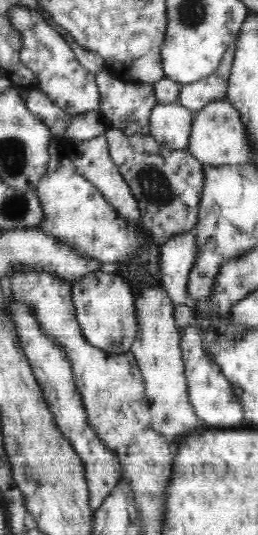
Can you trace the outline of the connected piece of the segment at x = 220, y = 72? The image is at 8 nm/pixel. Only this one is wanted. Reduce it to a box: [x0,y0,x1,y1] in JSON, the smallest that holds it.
[176,40,235,112]

